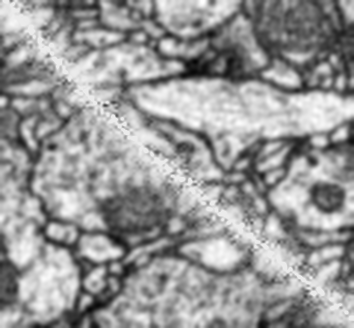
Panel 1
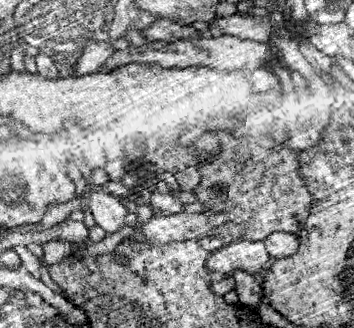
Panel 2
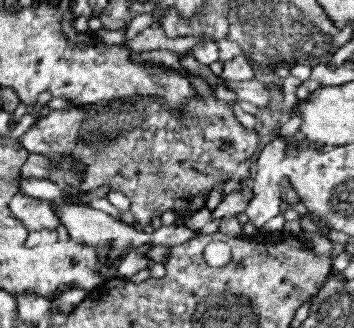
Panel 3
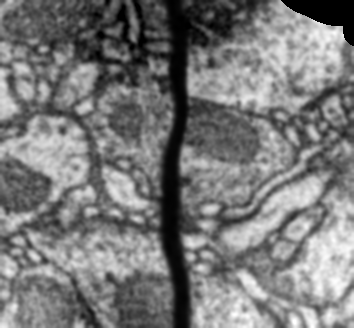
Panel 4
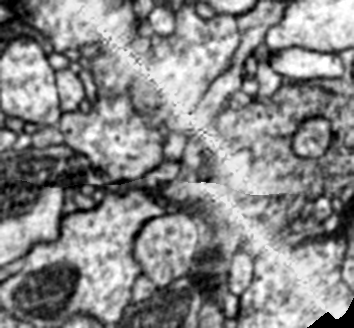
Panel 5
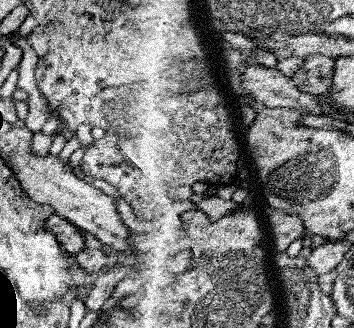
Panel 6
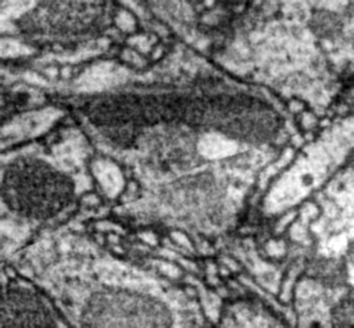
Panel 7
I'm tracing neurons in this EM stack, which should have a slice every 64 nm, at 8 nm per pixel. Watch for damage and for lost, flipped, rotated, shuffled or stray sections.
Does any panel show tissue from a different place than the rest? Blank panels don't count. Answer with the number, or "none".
5

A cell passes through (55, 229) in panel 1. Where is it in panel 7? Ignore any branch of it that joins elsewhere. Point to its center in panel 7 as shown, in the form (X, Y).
(275, 248)

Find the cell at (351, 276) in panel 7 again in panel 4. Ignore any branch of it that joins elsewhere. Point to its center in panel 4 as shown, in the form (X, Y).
(331, 319)

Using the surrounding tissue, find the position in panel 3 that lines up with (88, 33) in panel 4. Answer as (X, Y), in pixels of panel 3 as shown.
(256, 52)

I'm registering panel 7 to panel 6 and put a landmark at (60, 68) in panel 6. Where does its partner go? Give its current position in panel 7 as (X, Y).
(335, 39)

